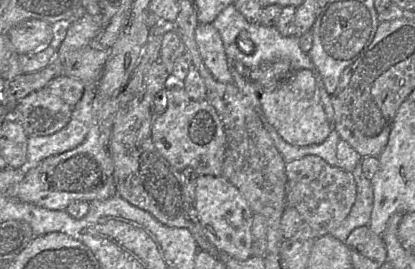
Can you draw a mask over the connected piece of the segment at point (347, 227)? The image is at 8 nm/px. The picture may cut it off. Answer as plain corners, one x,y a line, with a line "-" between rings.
360,161
352,171
357,188
355,202
344,221
330,232
332,236
343,243
355,228
370,223
373,209
373,187
371,180
365,178
361,165

